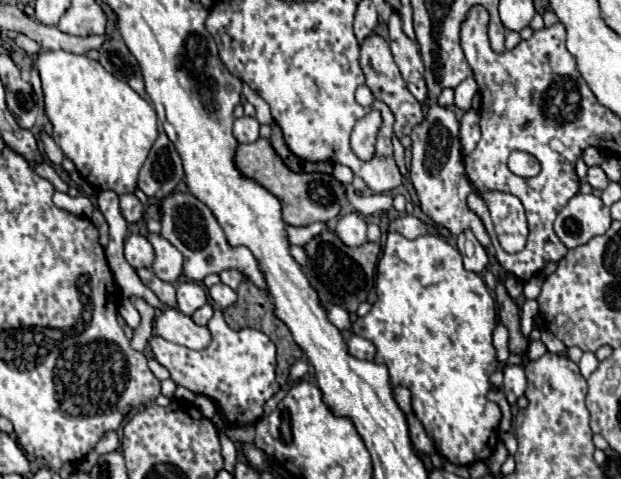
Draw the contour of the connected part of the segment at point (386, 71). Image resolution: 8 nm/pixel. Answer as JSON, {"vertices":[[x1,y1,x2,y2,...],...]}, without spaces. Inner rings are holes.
{"vertices":[[370,34,362,40,360,44,360,66,364,70,364,76,366,76,366,86,372,90,374,98,376,100,382,100,394,114,394,134,398,138,406,136,412,132,412,126,420,124,424,114,422,114,422,106,420,102,410,94,410,90,406,88,406,82,402,80,400,76,400,70,392,58,392,52,390,52,390,46,388,42,378,36,378,34]]}

